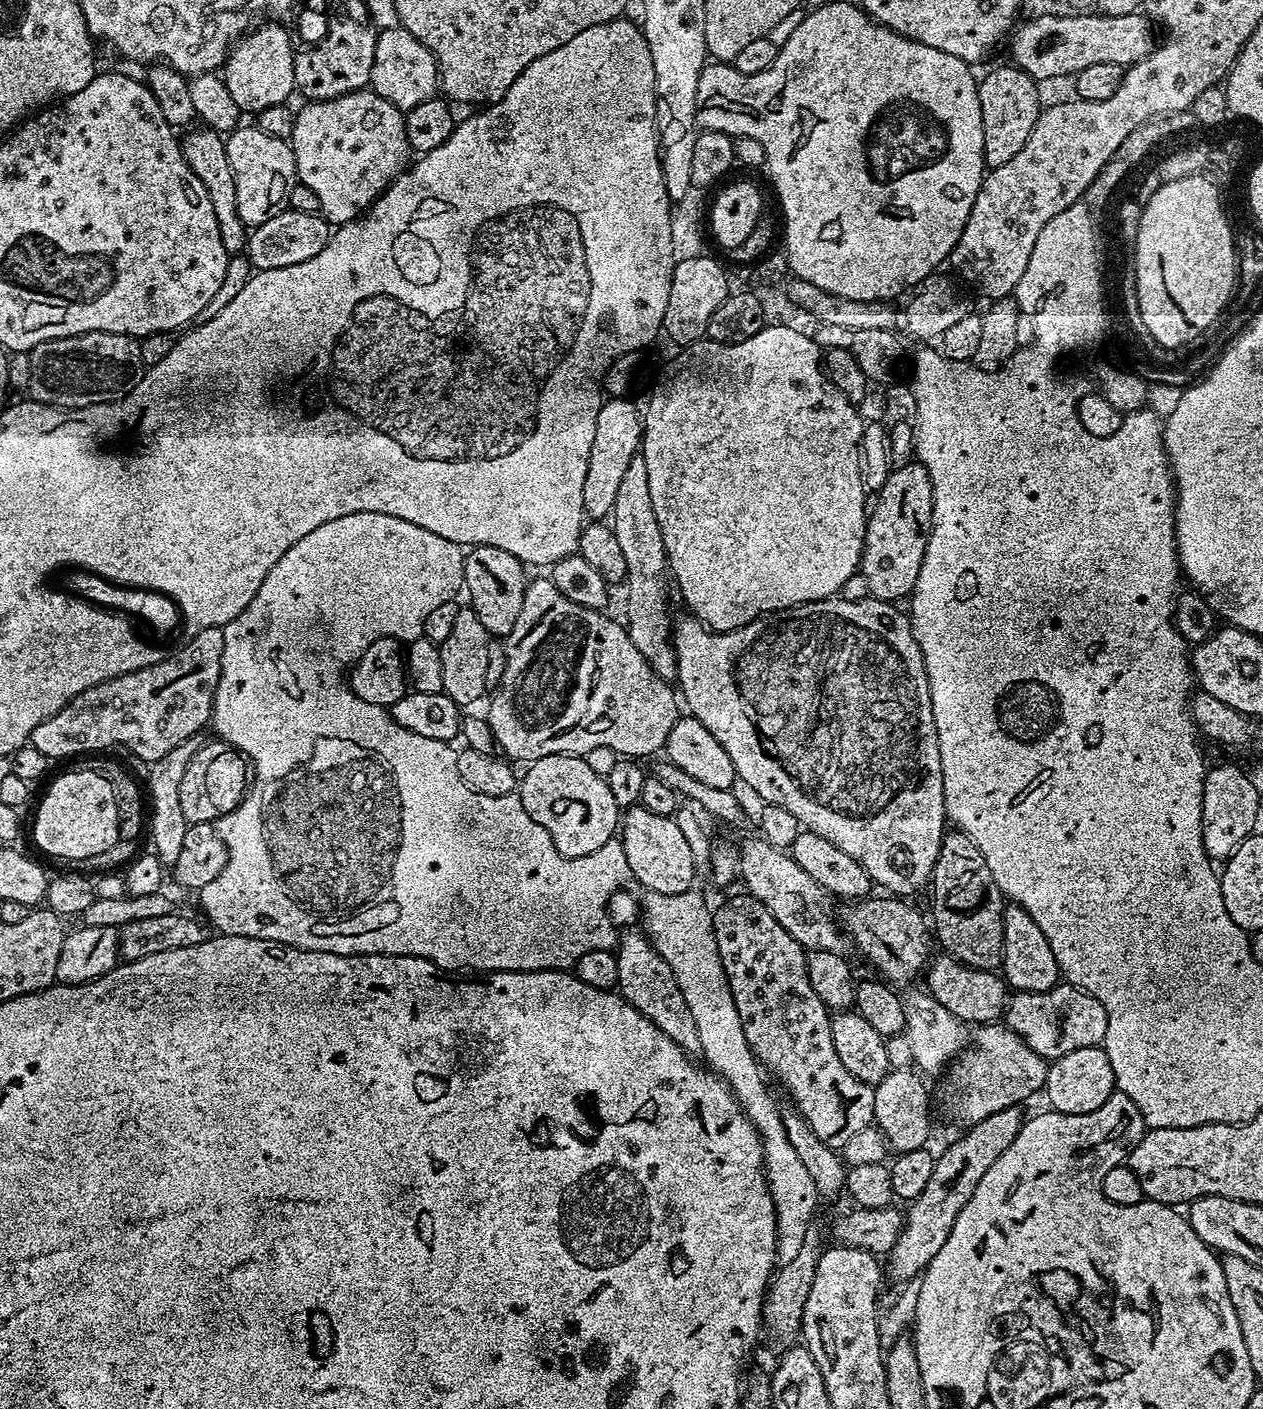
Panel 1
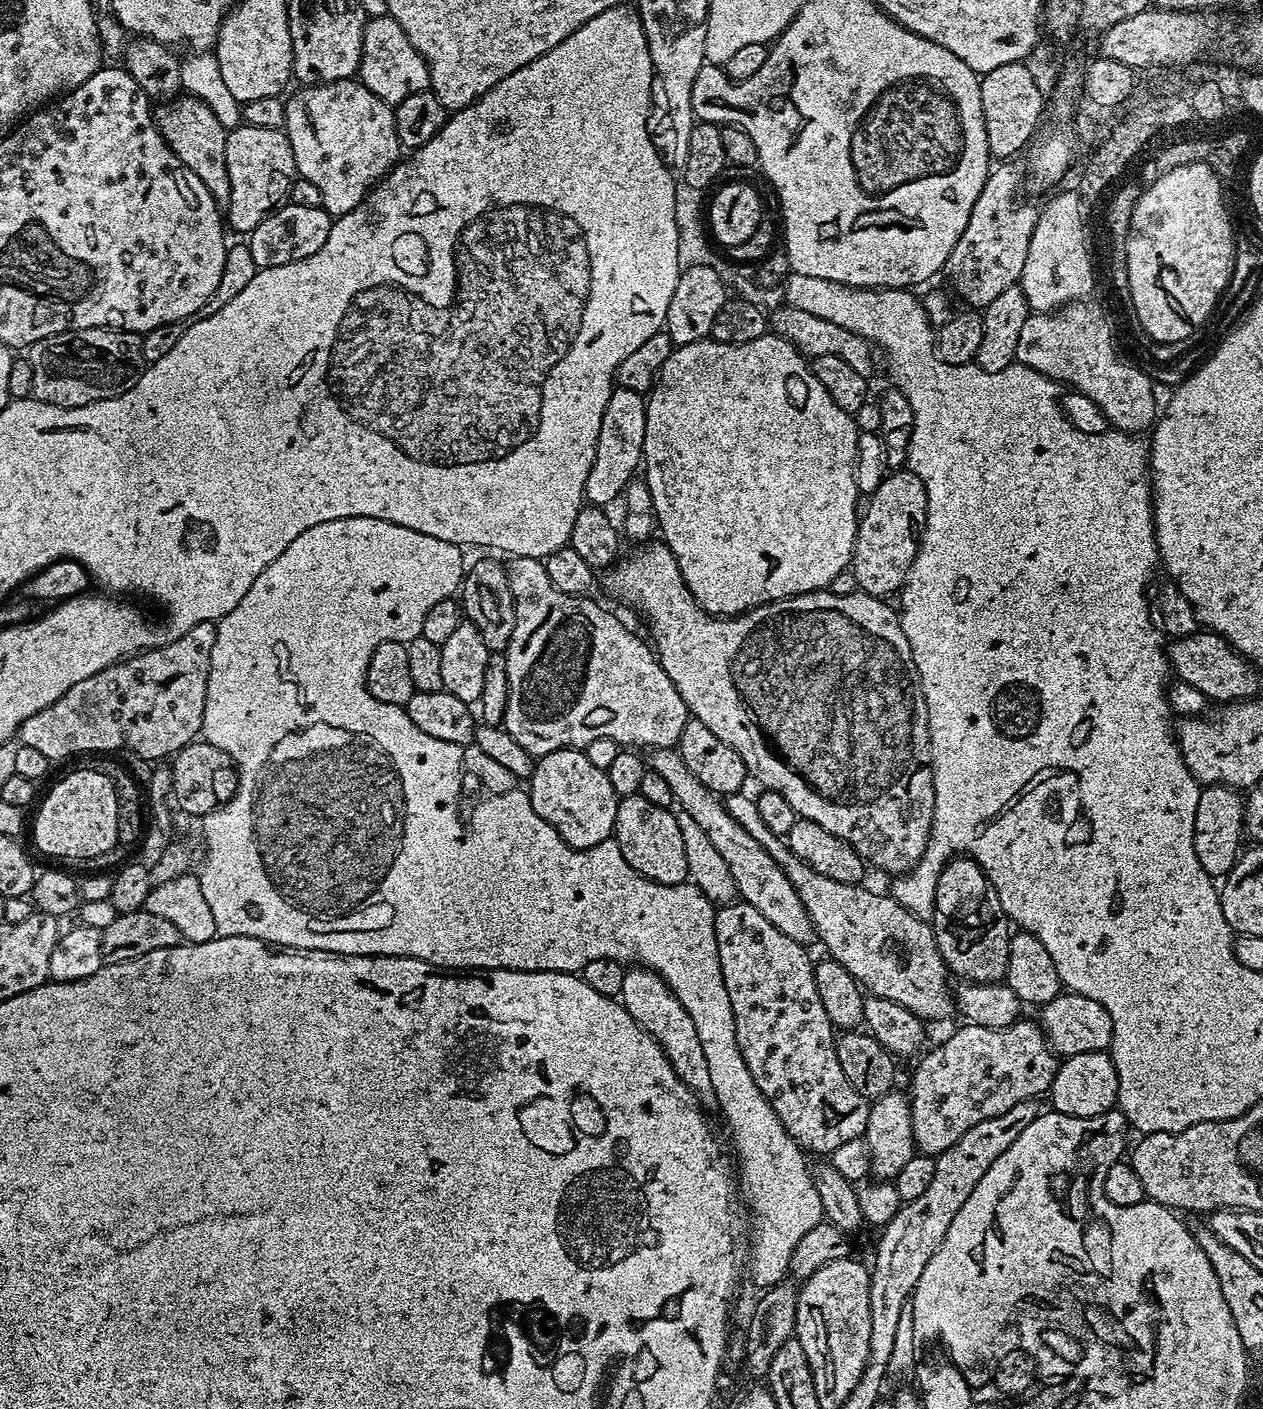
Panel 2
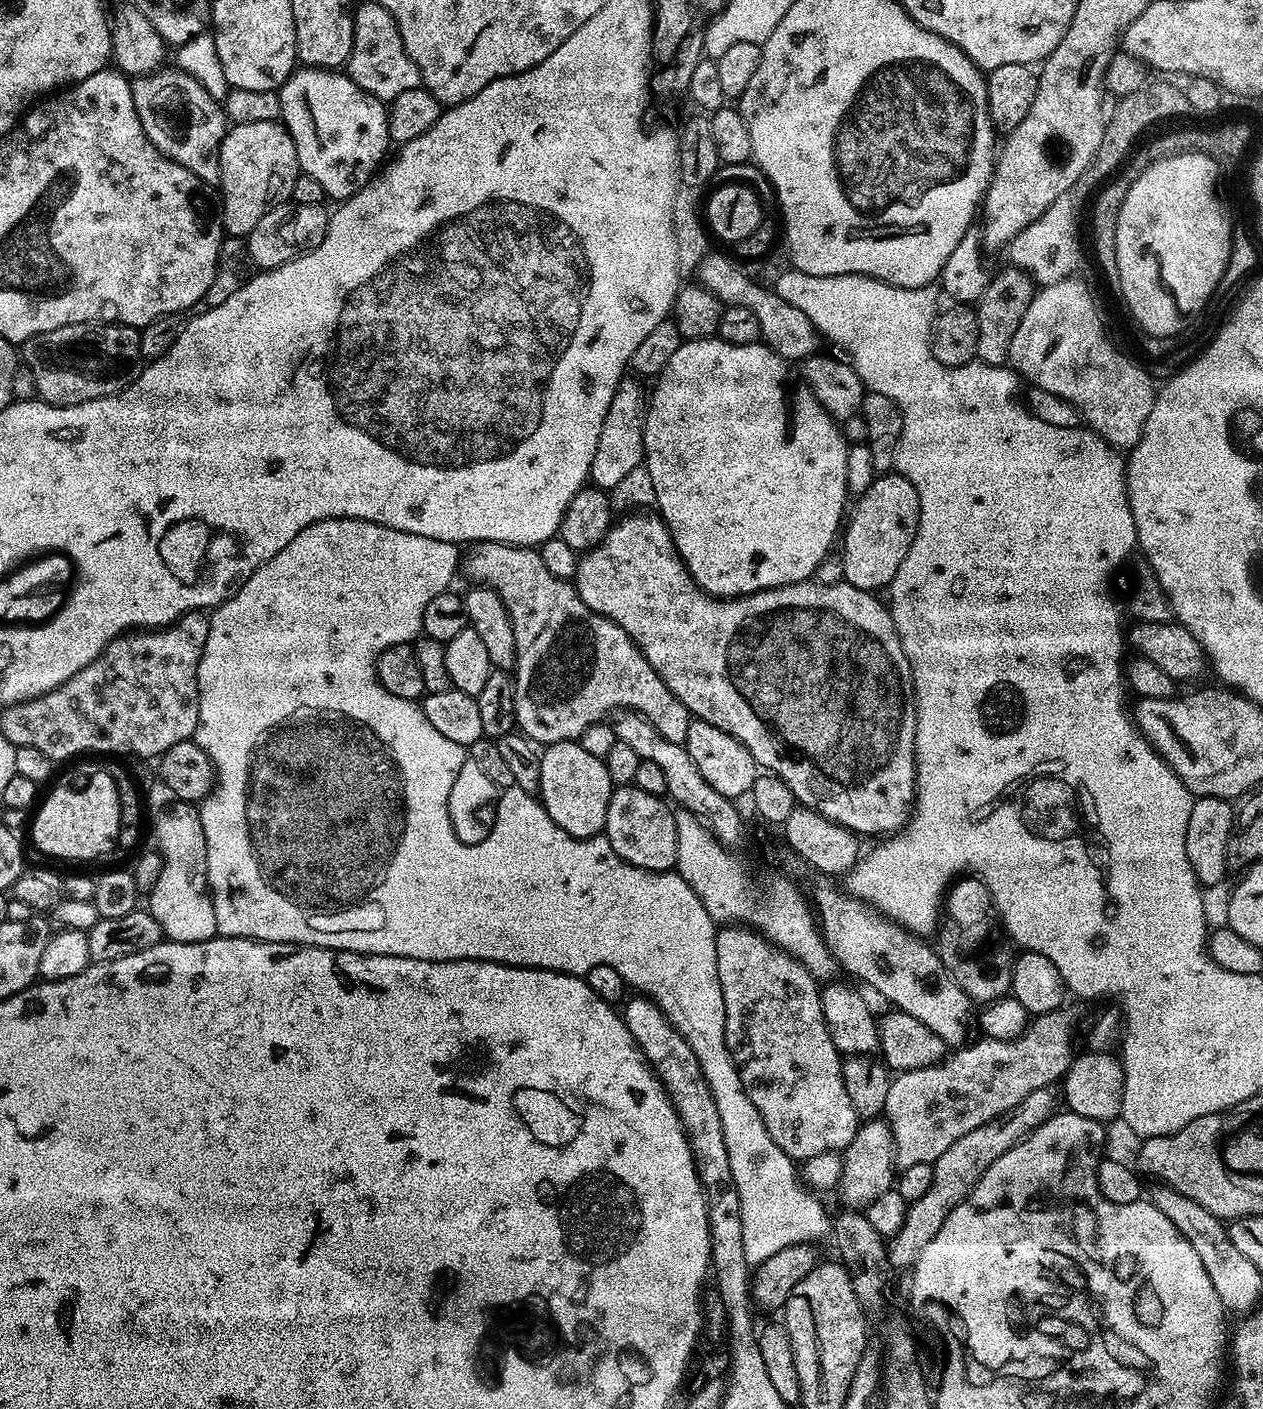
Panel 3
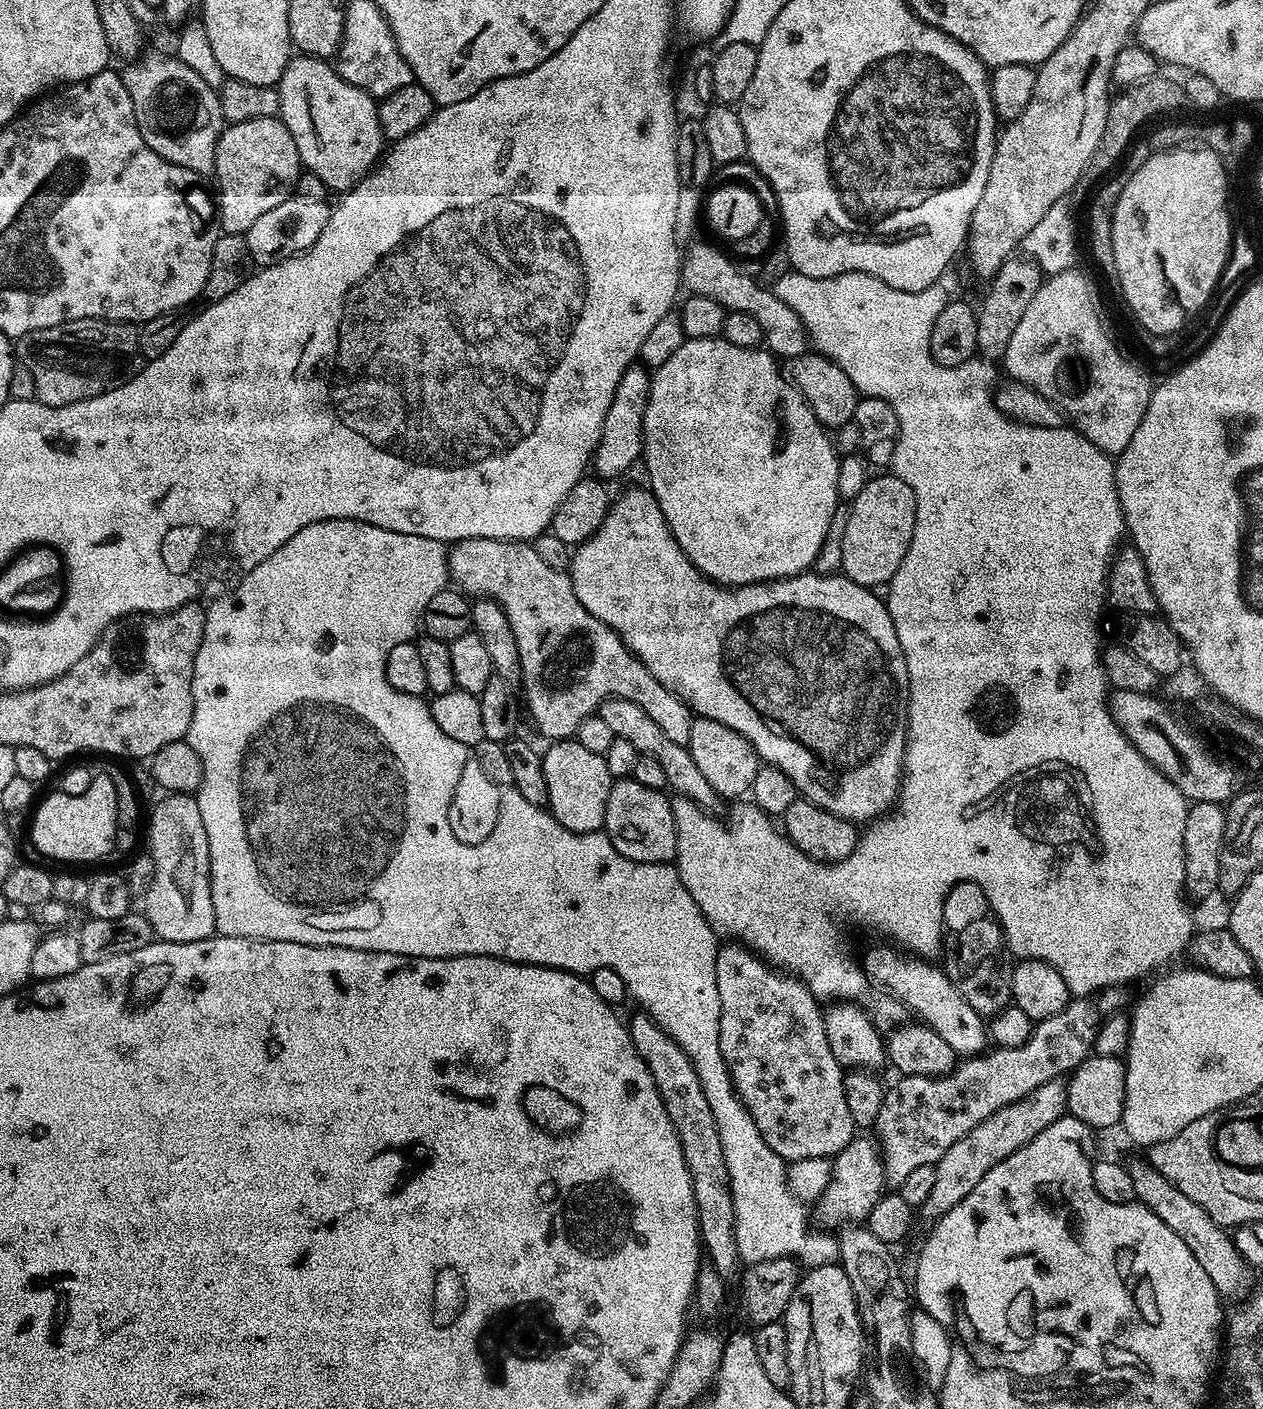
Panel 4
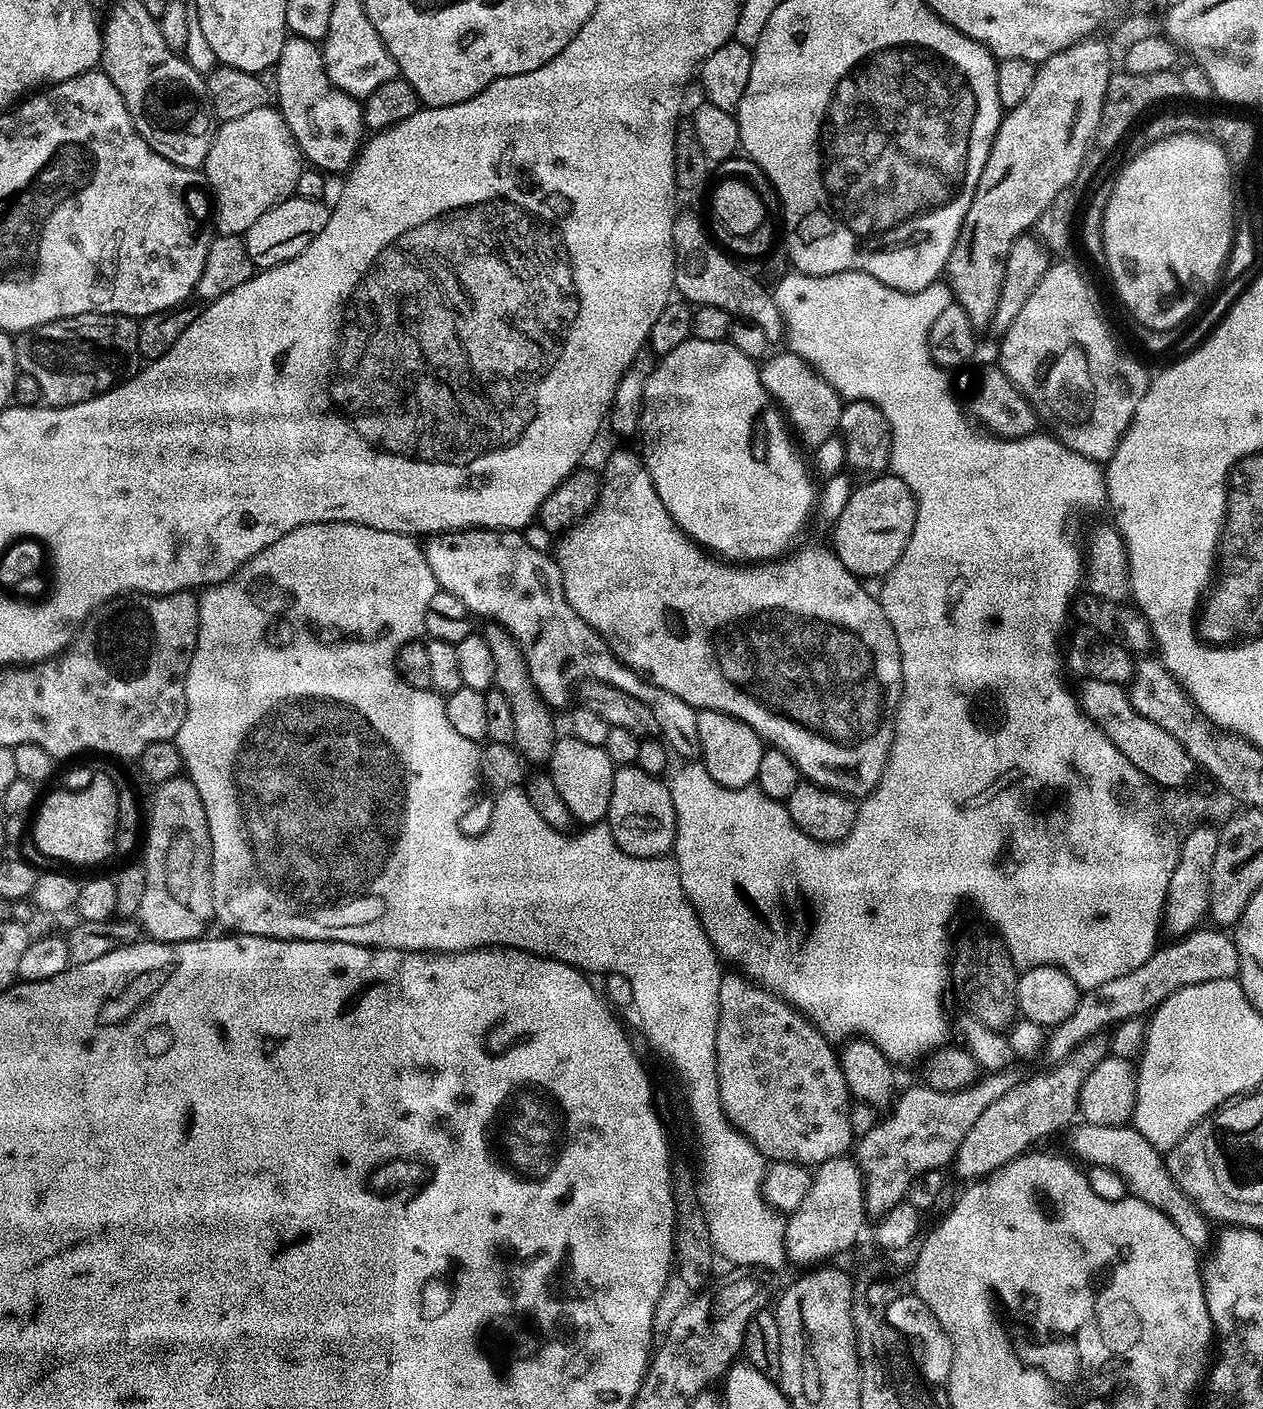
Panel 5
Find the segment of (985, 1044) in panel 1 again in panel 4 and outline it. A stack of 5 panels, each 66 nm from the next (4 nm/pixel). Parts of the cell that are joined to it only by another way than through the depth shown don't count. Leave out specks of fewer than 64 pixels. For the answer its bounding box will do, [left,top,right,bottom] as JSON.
[874,987,1129,1190]

